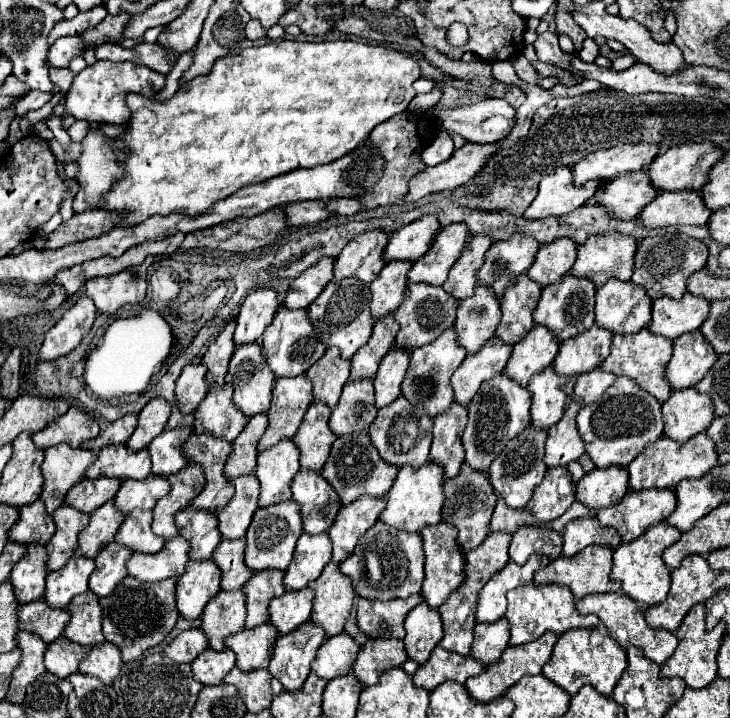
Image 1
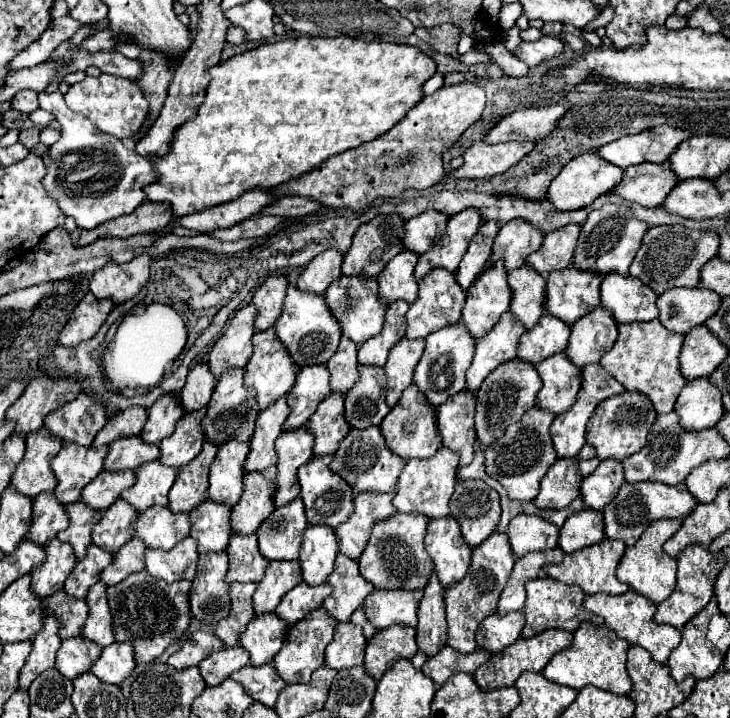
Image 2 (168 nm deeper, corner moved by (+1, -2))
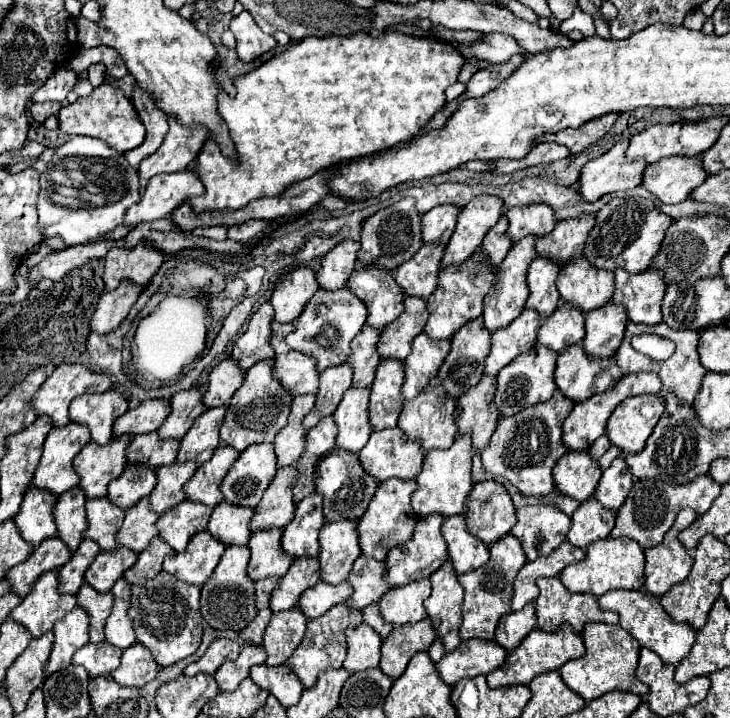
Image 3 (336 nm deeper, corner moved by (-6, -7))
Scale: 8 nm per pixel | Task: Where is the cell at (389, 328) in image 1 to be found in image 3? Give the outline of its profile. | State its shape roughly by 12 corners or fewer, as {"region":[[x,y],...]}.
{"region":[[423,299],[405,311],[379,337],[379,359],[403,361],[427,323]]}

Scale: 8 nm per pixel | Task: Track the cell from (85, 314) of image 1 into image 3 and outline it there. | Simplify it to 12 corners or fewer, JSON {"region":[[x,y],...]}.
{"region":[[143,287],[103,293],[89,323],[105,335],[127,317]]}

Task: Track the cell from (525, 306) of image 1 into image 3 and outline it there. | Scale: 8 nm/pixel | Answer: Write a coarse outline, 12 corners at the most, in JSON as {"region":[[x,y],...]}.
{"region":[[533,259],[527,309],[549,317],[559,303],[559,265]]}

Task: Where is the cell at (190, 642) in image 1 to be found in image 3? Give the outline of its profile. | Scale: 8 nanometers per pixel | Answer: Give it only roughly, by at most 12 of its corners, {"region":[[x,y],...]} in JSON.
{"region":[[219,637],[183,675],[215,673],[225,661],[235,661],[241,645]]}

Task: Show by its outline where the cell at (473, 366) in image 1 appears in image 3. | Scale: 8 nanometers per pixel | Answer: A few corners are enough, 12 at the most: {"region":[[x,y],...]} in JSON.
{"region":[[525,309],[491,335],[485,375],[535,347],[541,317]]}

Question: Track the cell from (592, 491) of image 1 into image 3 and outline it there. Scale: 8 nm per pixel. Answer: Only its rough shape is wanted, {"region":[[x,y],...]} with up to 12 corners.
{"region":[[617,457],[603,471],[593,497],[617,511],[633,485],[631,469]]}

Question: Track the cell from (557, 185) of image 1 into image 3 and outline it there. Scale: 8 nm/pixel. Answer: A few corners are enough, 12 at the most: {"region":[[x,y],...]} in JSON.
{"region":[[627,141],[585,163],[579,195],[593,203],[641,183],[647,163],[625,159]]}

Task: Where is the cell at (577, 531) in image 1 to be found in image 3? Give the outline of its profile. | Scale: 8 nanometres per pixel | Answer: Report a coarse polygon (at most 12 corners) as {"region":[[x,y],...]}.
{"region":[[595,497],[585,499],[571,517],[567,539],[585,549],[609,537],[613,511]]}

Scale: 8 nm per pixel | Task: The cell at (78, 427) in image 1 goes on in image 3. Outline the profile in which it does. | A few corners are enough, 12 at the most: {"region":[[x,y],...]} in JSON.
{"region":[[117,391],[81,395],[69,405],[69,419],[105,445],[111,427],[127,411]]}

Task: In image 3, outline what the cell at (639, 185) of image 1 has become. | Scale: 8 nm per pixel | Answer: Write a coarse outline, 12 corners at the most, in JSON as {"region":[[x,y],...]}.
{"region":[[699,157],[645,167],[641,185],[661,203],[681,203],[705,177]]}

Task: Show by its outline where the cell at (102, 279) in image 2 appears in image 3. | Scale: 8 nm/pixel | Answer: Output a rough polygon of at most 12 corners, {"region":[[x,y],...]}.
{"region":[[153,247],[113,249],[105,289],[121,281],[149,285],[163,263]]}

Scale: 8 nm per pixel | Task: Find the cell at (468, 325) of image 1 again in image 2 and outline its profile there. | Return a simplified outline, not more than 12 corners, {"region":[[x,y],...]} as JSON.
{"region":[[504,262],[470,286],[462,322],[482,338],[510,308]]}

